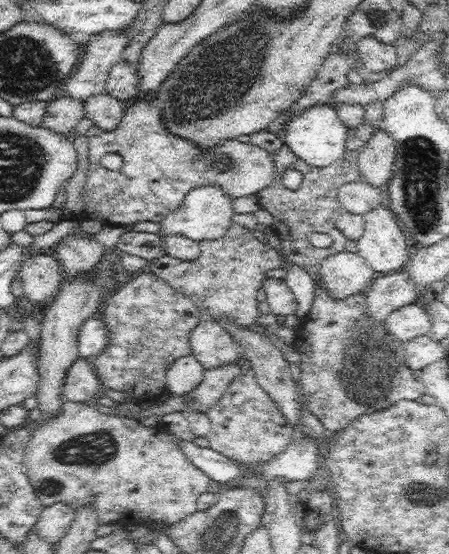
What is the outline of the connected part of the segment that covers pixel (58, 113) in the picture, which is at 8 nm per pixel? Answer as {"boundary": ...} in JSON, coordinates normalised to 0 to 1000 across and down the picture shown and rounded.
{"boundary":[[[129,170],[107,184],[91,229],[143,244],[167,233],[169,224],[187,211],[187,182]]]}

